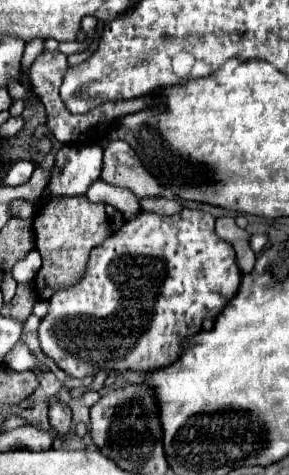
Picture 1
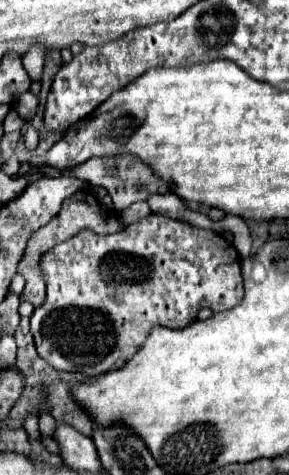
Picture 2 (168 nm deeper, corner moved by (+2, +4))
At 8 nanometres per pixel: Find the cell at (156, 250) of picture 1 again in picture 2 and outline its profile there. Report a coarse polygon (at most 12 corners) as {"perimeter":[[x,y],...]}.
{"perimeter":[[150,214],[40,266],[36,350],[84,378],[244,298],[238,250]]}

